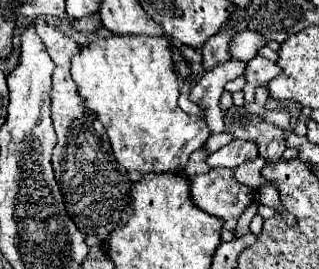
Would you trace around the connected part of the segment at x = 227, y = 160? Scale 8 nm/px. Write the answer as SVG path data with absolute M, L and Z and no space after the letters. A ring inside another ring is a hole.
M232 140L230 144L222 146L218 152L208 156L210 168L238 168L242 162L254 160L258 156L258 146L250 140Z

